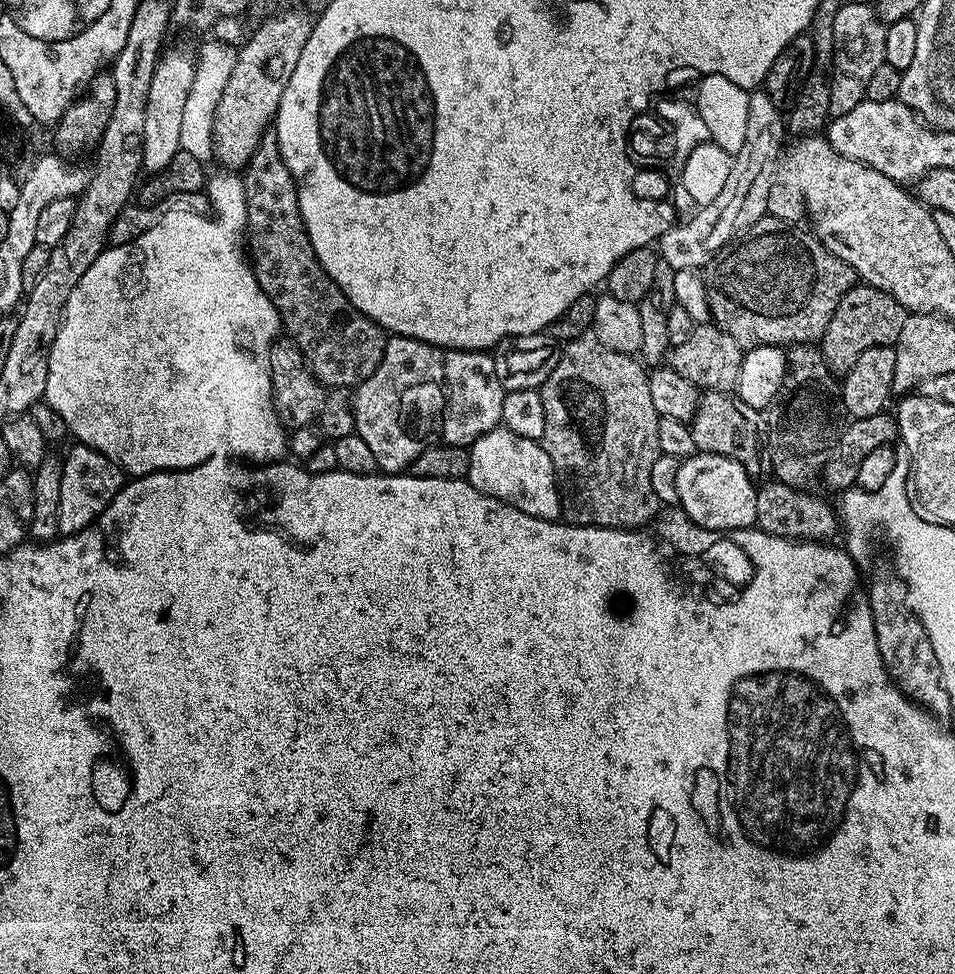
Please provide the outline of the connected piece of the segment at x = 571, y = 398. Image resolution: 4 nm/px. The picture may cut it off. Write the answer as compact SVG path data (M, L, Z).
M585 334L563 345L558 366L540 387L542 410L546 410L543 446L554 462L556 483L560 485L562 516L582 528L627 528L640 530L657 516L662 505L650 486L650 470L660 454L660 415L650 398L650 372L635 355L602 346L595 334Z

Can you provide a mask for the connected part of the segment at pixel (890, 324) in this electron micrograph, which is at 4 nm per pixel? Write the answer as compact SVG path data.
M863 282L847 292L838 302L834 314L830 318L830 326L826 326L822 351L833 372L843 374L858 362L858 357L874 346L895 345L898 334L902 334L902 326L907 322L910 313L888 292L881 288L873 288Z

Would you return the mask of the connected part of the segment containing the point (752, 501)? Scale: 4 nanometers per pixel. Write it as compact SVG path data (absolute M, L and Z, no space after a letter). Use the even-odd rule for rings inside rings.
M697 452L678 466L678 508L698 526L715 532L737 532L756 523L756 489L749 476L733 456L717 452Z

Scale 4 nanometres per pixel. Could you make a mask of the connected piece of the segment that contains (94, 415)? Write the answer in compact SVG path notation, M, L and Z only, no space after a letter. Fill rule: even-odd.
M176 208L173 212L165 211L160 221L142 238L134 238L134 242L113 244L105 247L98 258L94 258L94 266L82 274L78 286L64 307L64 319L52 343L48 355L48 373L46 374L46 390L43 403L49 404L60 415L60 420L76 435L75 439L88 448L98 450L109 456L115 464L120 465L129 477L145 476L151 472L193 468L205 464L215 456L239 458L244 462L255 462L257 465L280 462L289 455L289 433L276 413L272 402L272 345L277 339L276 331L281 331L280 315L270 302L270 298L258 286L256 273L246 259L246 248L242 243L242 232L236 229L232 220L211 220L208 216L199 216L196 212L187 212L184 208Z

